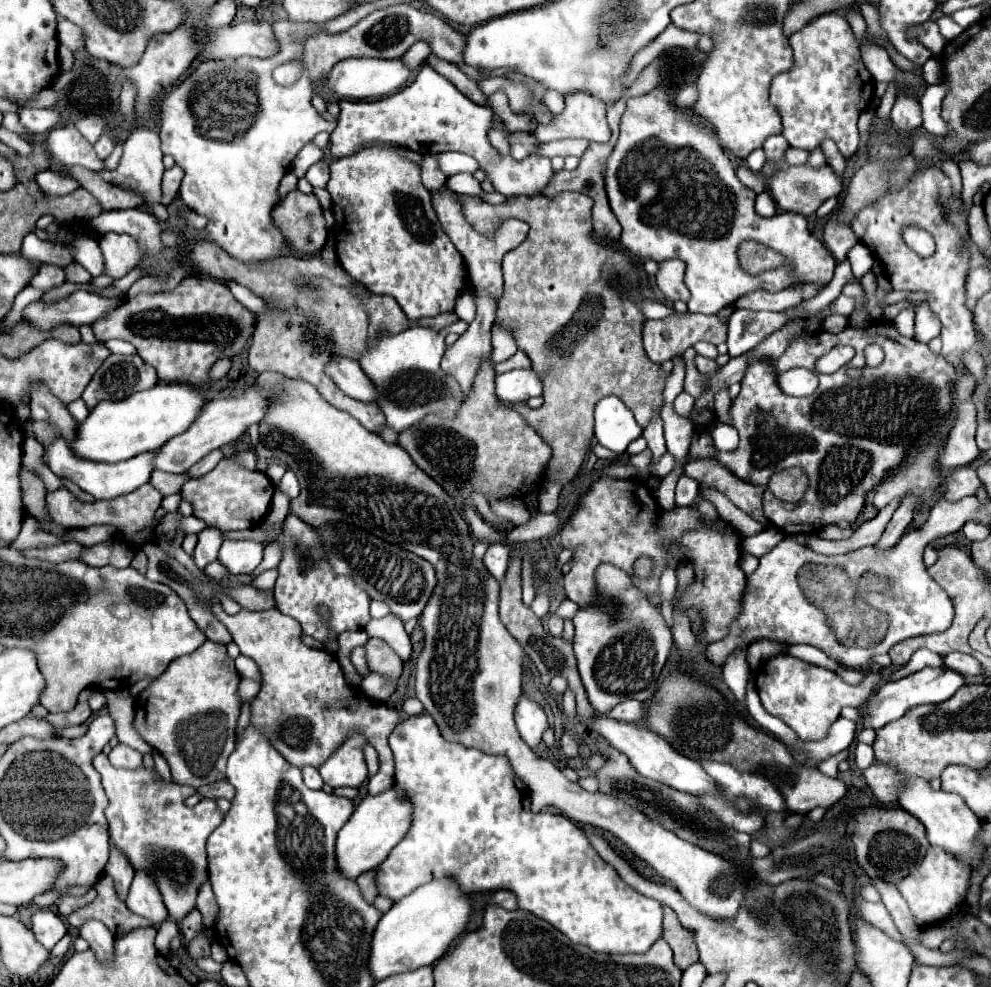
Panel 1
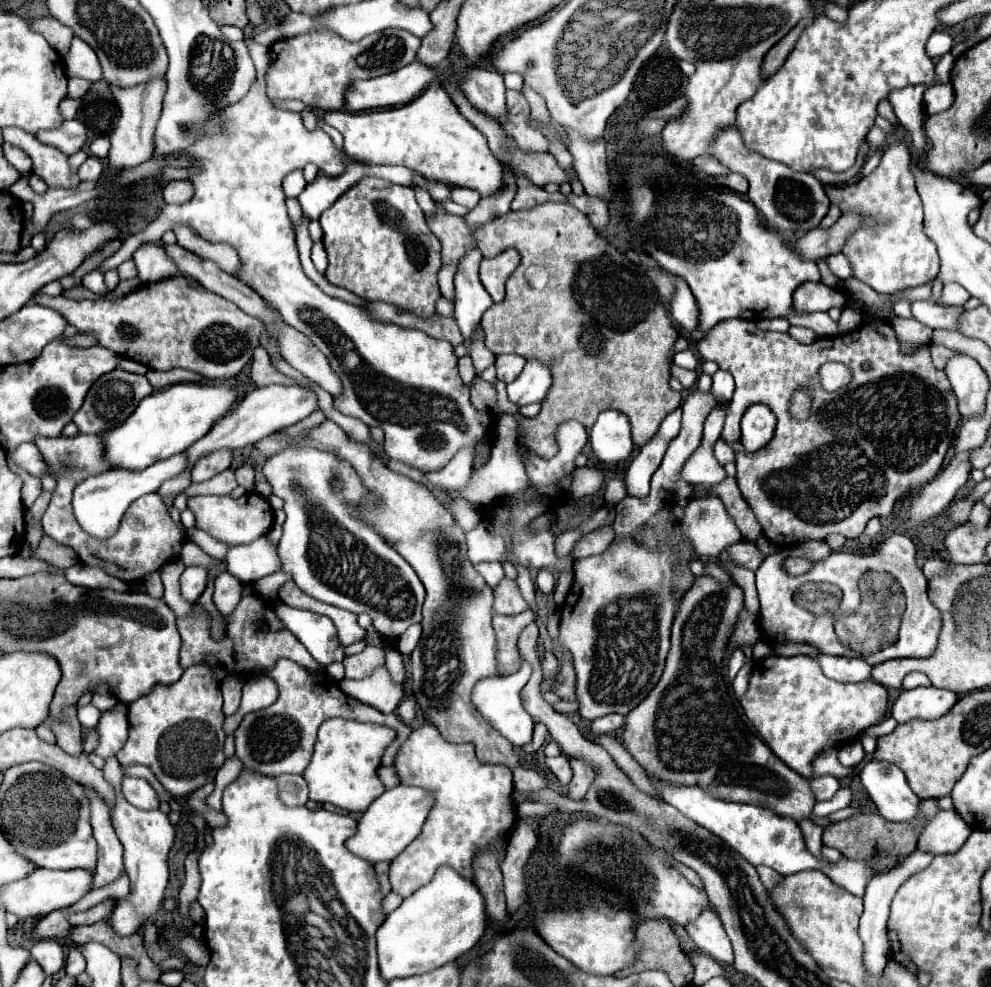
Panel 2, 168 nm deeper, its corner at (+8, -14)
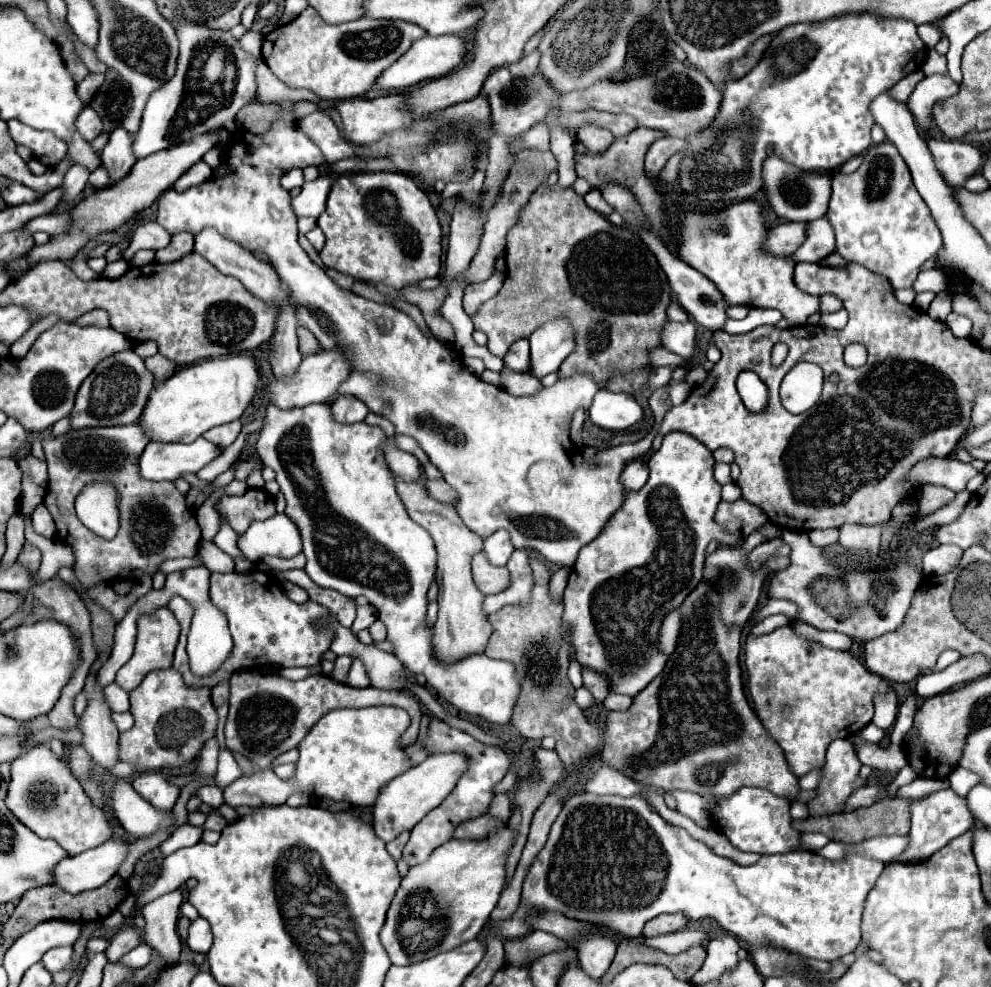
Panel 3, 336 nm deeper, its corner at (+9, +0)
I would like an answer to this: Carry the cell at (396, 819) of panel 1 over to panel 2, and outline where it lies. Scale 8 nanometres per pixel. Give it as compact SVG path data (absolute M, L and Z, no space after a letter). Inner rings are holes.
M398 784L396 788L386 790L370 804L370 808L362 814L358 822L356 836L350 838L346 846L350 852L372 864L384 860L390 862L416 838L416 834L420 834L432 806L434 806L434 796L428 790L422 790L418 786Z

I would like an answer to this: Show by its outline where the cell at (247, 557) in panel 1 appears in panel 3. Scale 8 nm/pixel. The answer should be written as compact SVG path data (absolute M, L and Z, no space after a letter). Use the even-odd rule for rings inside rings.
M275 514L263 522L253 522L245 534L239 536L237 548L243 552L243 556L249 562L261 562L265 556L279 556L279 558L293 558L295 554L301 552L301 536L297 526L285 516L285 514Z

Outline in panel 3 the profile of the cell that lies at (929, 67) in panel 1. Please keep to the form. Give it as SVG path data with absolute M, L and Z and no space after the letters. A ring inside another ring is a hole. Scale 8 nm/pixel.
M933 74L933 76L925 76L913 90L913 94L909 96L909 110L915 116L915 122L919 128L927 130L931 126L931 110L933 104L937 100L955 96L959 90L959 86L951 80L949 74Z

